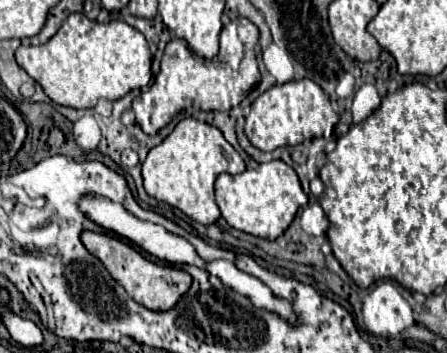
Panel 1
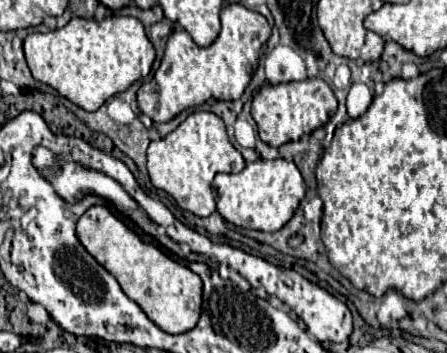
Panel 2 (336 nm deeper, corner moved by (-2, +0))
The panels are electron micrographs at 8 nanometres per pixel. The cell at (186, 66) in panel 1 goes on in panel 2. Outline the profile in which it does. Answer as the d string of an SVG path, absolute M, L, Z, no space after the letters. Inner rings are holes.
M226 4L220 12L222 30L212 46L198 46L188 32L174 30L166 44L166 54L154 78L140 86L138 106L154 122L168 122L176 114L200 106L210 98L238 100L250 84L256 68L262 44L270 38L270 26L264 16L242 4Z

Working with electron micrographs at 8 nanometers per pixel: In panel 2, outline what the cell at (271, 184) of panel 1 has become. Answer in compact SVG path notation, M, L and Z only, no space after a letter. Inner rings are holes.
M284 158L278 160L256 160L246 164L238 174L216 174L212 182L216 190L216 204L222 218L238 228L250 228L260 232L280 230L294 214L306 194L306 184L294 162Z

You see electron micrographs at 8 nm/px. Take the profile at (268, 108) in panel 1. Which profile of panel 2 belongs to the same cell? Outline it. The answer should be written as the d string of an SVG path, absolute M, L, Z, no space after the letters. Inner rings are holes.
M306 78L302 82L288 82L270 86L264 84L252 100L252 118L258 124L260 140L268 146L282 146L292 140L300 140L302 134L310 134L322 128L336 112L336 96L324 80Z

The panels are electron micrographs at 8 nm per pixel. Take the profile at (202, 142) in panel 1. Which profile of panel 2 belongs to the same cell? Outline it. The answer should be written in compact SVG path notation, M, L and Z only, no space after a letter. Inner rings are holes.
M192 112L174 132L148 146L148 174L150 182L168 192L180 208L210 216L216 212L212 181L218 172L238 172L246 166L242 154L232 146L222 118L214 112Z

